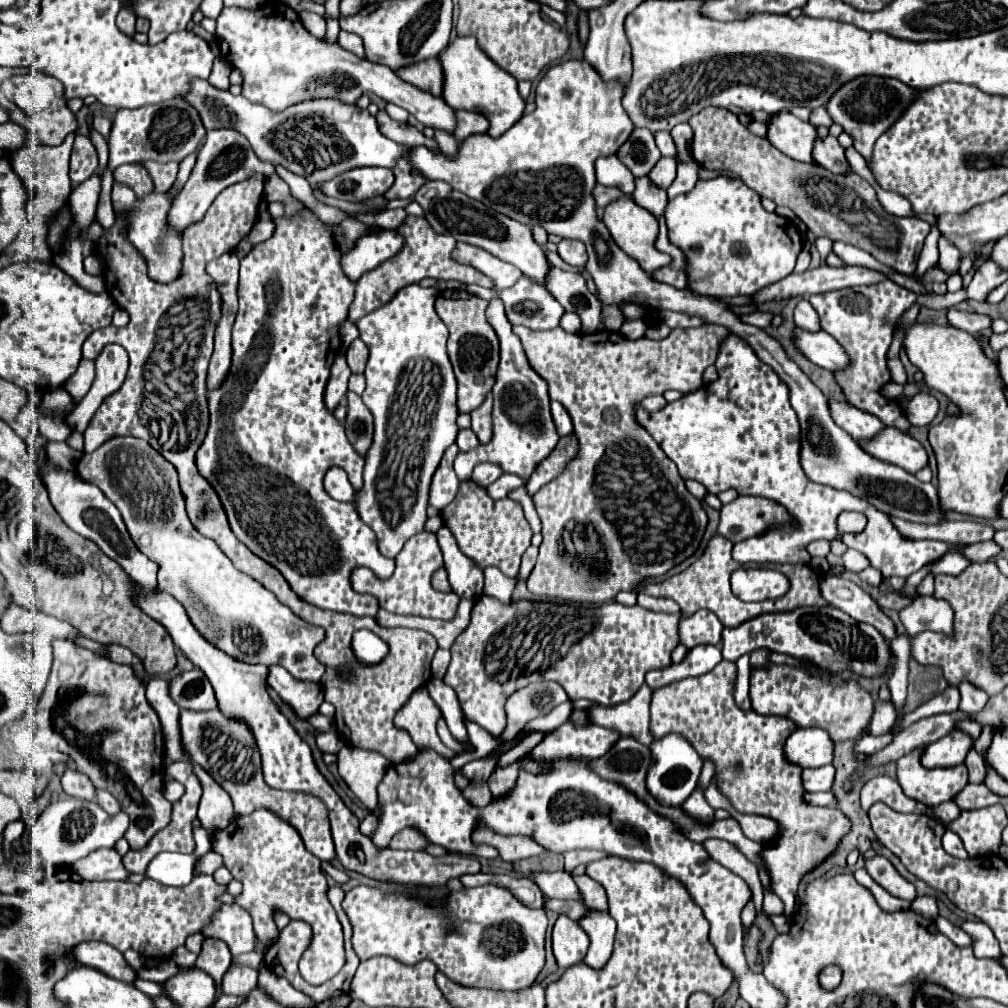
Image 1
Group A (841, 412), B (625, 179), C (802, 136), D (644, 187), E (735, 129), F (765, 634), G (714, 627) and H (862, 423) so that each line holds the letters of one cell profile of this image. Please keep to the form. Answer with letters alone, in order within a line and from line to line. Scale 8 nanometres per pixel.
A H
B
C
D
E
F
G

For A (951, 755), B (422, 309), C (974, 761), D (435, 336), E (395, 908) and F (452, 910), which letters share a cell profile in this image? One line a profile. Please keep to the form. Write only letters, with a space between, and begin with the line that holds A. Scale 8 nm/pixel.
A
B D
C
E F

